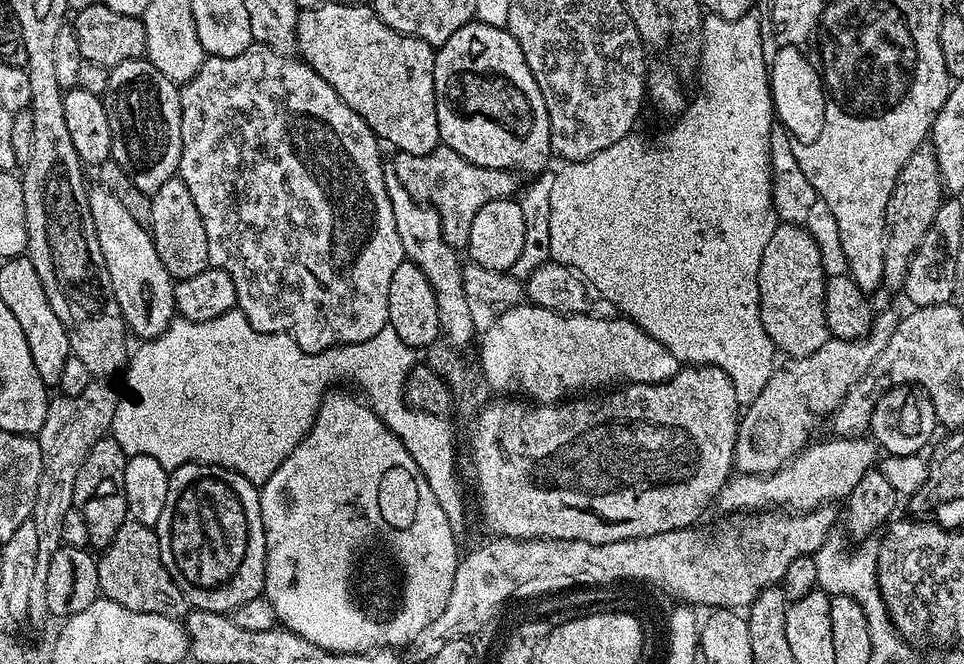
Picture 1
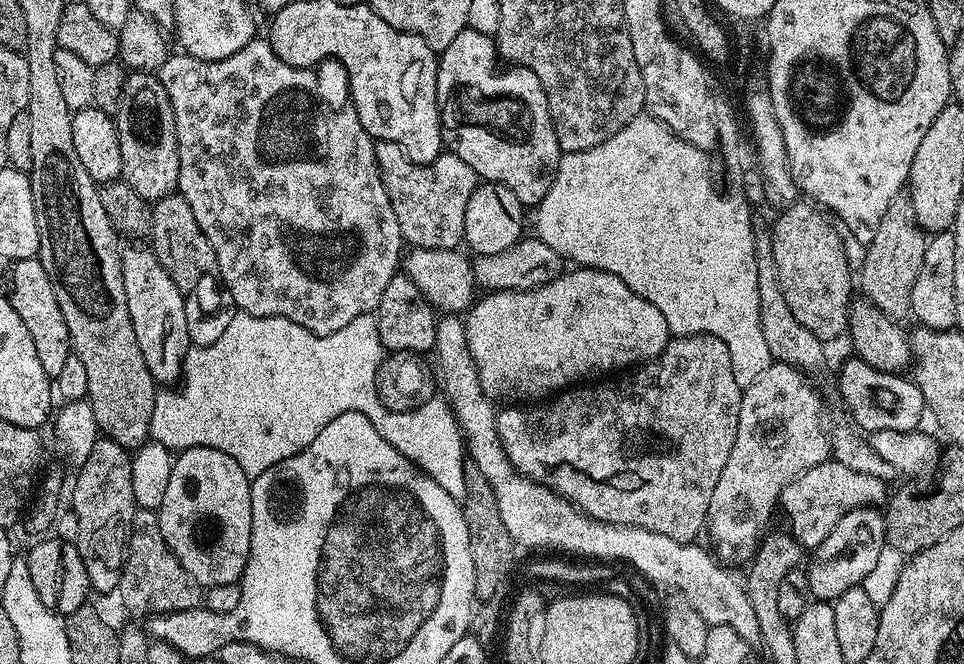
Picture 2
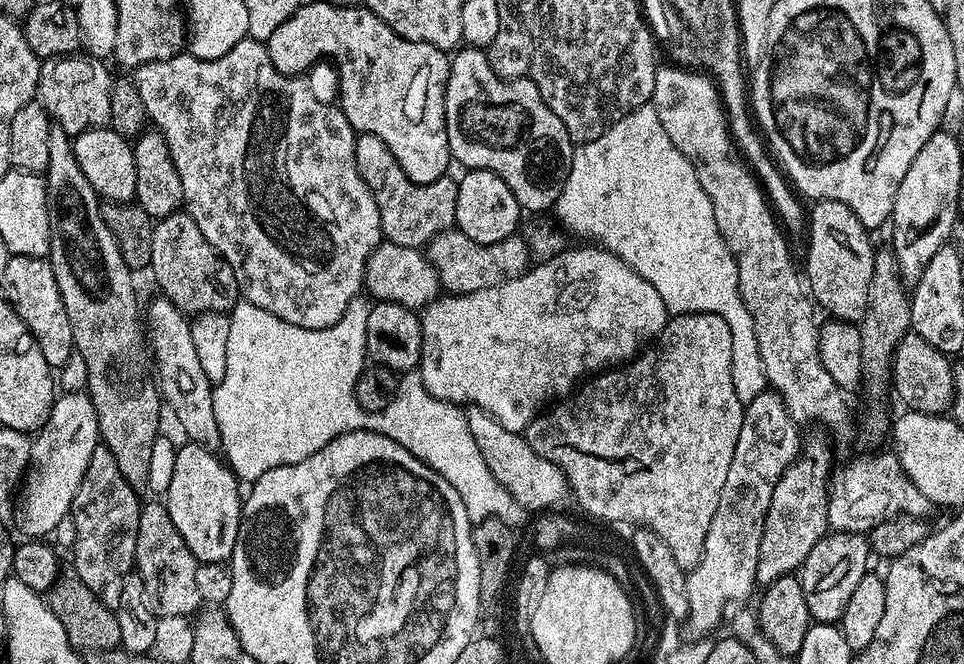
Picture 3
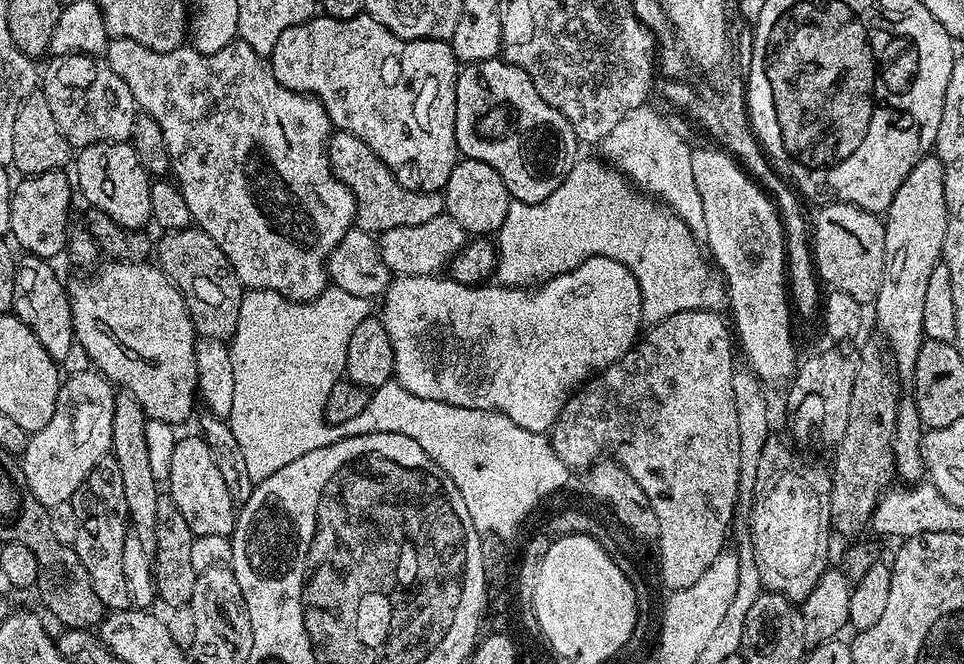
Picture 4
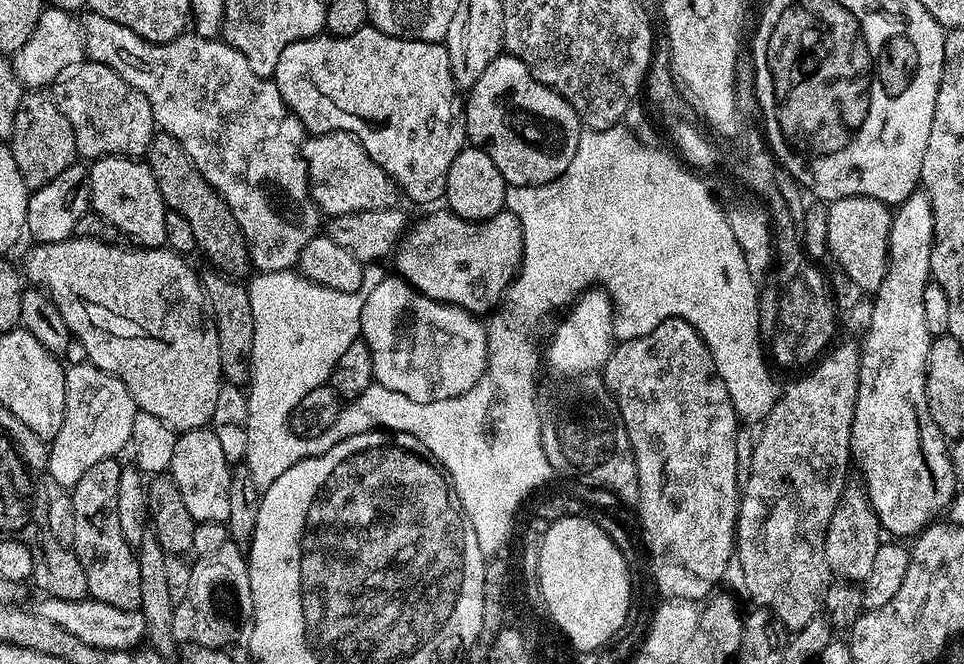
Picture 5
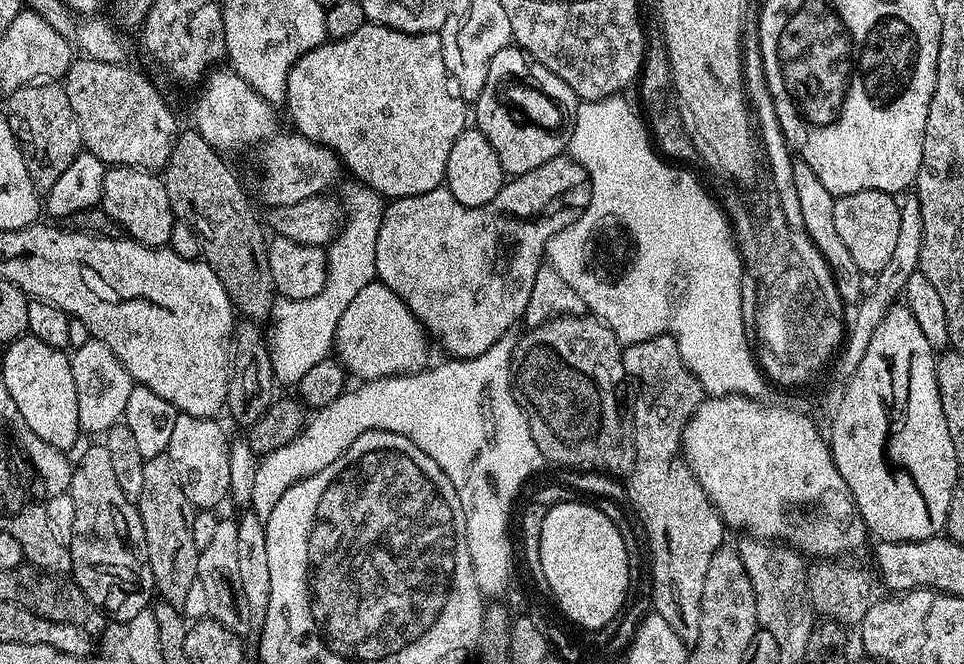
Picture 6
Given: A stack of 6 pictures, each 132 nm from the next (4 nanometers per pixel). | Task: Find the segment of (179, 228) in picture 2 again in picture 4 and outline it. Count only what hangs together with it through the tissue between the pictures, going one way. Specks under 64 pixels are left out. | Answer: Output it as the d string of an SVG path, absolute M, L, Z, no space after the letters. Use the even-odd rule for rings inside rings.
M195 226L177 232L164 232L161 237L154 248L155 259L186 302L186 310L190 310L197 337L231 341L238 326L238 314L246 289L240 283L238 274L234 274L226 254L222 254L218 242Z

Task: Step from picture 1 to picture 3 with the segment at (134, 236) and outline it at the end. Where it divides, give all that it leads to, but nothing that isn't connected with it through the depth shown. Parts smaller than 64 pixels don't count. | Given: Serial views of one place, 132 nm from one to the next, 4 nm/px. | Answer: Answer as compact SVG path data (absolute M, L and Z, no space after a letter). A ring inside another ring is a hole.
M163 294L157 295L146 308L146 340L150 345L150 356L154 361L154 376L163 403L176 415L178 423L184 427L184 432L191 443L219 449L220 434L218 418L214 418L212 402L213 381L206 378L202 365L198 362L198 353L194 350L194 338L190 338L192 325L189 317L180 311L174 302L170 302Z

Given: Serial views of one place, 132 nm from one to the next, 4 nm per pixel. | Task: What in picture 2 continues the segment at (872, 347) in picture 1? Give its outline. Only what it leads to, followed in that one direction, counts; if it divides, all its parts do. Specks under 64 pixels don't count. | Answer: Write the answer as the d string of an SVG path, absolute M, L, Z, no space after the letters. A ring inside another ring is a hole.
M774 362L766 366L760 377L754 378L754 382L750 382L750 386L741 391L734 450L730 450L730 458L726 458L722 478L718 478L718 486L714 486L706 525L706 536L712 539L711 547L715 555L729 565L747 565L755 556L756 549L760 547L761 539L769 527L768 519L771 518L772 511L777 511L784 487L790 481L798 479L806 470L829 459L830 432L824 429L824 404L816 397L816 392L808 380L811 379L800 369L790 364Z

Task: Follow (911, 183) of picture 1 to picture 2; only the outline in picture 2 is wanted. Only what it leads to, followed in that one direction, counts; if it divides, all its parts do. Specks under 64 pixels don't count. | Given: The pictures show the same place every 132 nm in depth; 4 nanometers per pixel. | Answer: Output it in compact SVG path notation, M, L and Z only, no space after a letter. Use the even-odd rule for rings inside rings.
M907 194L896 196L866 248L866 260L858 280L859 291L860 288L864 291L861 292L863 299L890 317L907 317L912 310L910 294L914 294L914 278L918 278L918 270L922 270L922 254L927 245L926 233L914 218L912 199Z

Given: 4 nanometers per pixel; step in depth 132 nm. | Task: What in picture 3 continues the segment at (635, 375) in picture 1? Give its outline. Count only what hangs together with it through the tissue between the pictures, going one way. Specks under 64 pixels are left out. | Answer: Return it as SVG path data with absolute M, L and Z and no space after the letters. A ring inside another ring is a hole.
M599 246L580 247L584 248L569 247L565 251L557 252L555 256L541 259L537 268L536 265L529 267L528 271L522 273L516 280L502 282L498 286L490 286L486 290L444 294L423 309L419 313L422 326L422 354L418 371L430 395L439 400L448 400L457 406L481 408L502 426L506 426L506 430L523 433L527 429L528 423L536 419L541 409L567 397L585 378L611 369L613 366L623 365L633 359L641 349L651 344L656 335L668 325L670 319L666 306L662 302L661 296L658 295L658 290L654 290L654 286L650 286L650 282L646 282L646 278L638 275L630 265L622 262L622 258L618 258L612 252L607 252Z

